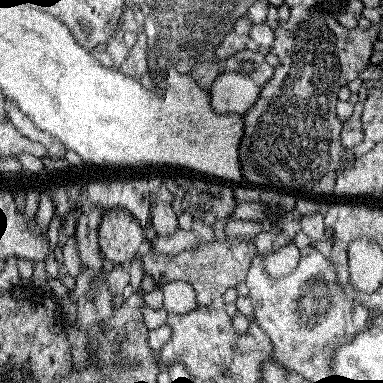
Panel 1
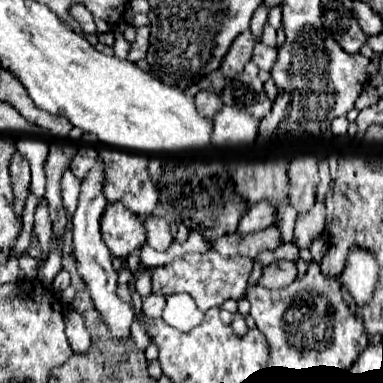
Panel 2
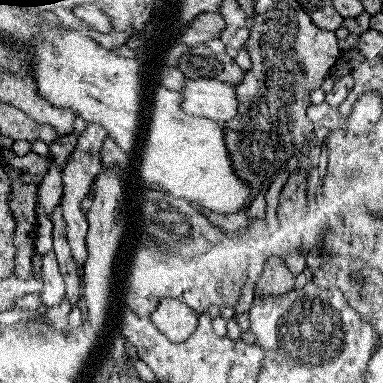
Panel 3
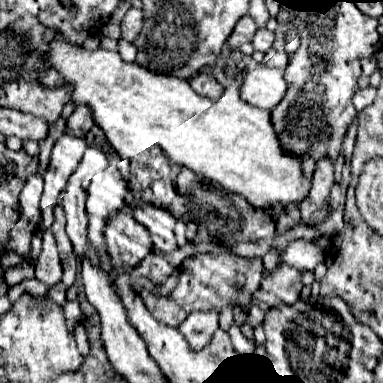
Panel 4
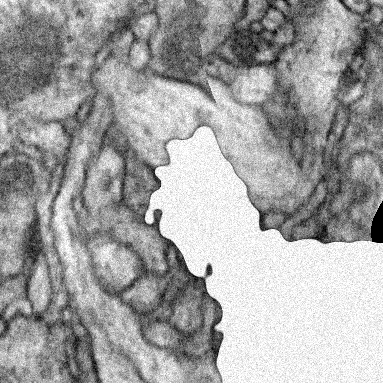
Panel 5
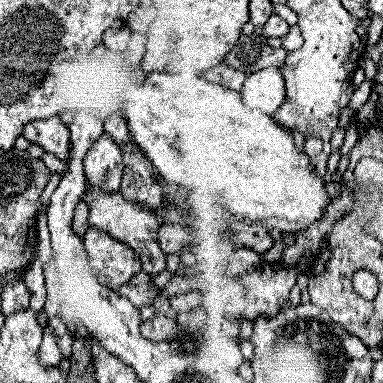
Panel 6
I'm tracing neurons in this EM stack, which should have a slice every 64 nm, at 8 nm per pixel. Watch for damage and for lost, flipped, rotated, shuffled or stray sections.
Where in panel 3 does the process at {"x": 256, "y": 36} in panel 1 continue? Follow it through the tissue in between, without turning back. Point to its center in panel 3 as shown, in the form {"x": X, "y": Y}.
{"x": 235, "y": 38}

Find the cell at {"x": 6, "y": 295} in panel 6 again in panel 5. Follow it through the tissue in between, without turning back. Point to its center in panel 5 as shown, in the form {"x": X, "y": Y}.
{"x": 20, "y": 305}

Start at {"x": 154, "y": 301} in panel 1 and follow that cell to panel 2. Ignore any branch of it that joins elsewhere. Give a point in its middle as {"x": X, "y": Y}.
{"x": 153, "y": 306}

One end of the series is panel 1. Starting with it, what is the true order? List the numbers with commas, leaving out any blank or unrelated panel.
1, 2, 3, 4, 5, 6

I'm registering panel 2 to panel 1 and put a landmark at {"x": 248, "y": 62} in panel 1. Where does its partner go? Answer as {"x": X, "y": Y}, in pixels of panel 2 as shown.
{"x": 244, "y": 92}

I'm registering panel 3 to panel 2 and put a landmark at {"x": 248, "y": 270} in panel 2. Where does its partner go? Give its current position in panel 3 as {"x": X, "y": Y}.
{"x": 246, "y": 271}

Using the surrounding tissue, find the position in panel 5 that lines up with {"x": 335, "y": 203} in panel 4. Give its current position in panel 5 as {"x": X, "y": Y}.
{"x": 321, "y": 199}

